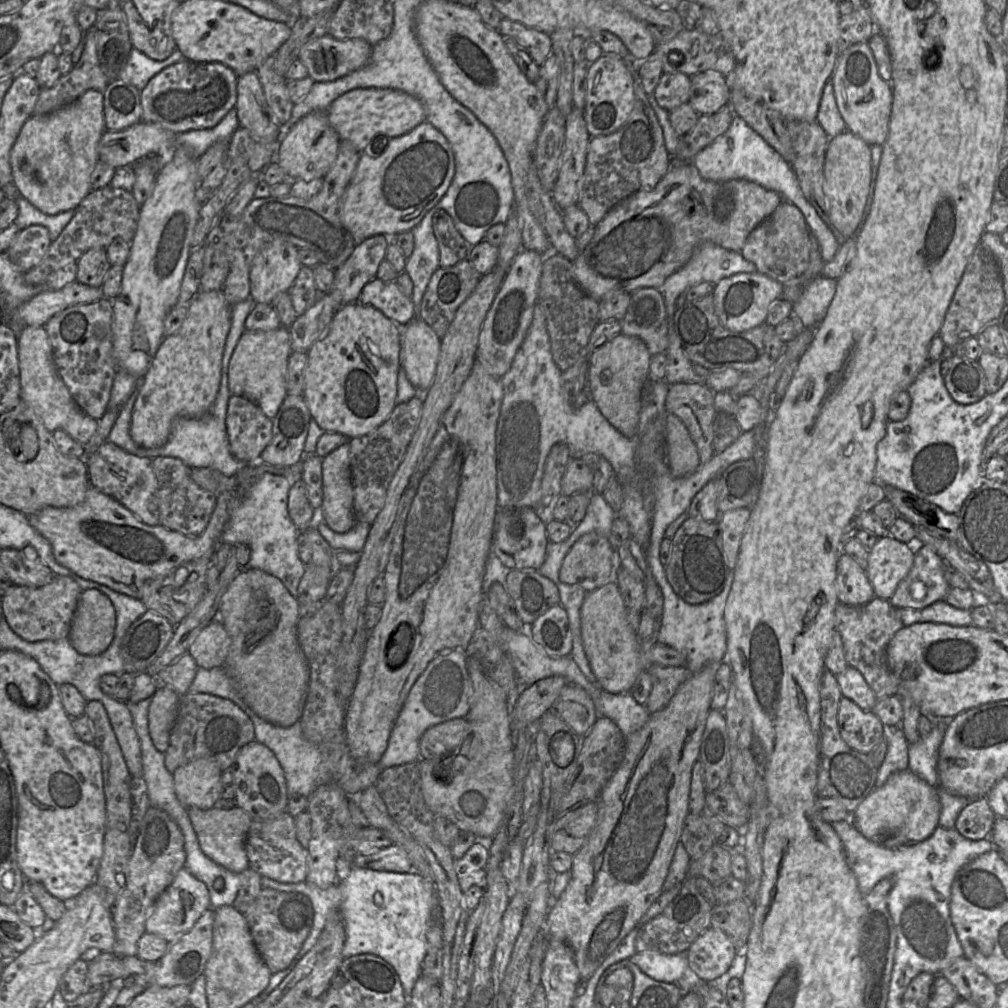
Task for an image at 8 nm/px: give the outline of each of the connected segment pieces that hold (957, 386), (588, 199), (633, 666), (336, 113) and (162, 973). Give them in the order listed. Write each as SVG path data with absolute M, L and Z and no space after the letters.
M953 355L944 376L944 384L951 397L960 404L972 404L986 394L984 372L977 360Z
M629 62L635 103L628 120L615 132L591 137L586 164L580 183L578 204L586 213L591 226L596 226L608 211L620 201L642 189L653 188L668 172L670 158L663 131L654 109L644 91L638 72L638 63Z
M615 581L587 592L580 614L586 657L601 686L612 694L630 693L639 675L653 665L686 666L685 654L665 644L656 642L651 648L642 649L627 620L628 609Z
M357 88L335 99L326 110L332 128L341 141L349 141L360 153L377 135L404 135L426 120L423 104L414 96L389 88Z
M209 907L196 921L193 927L169 945L165 955L154 962L150 974L150 986L172 987L177 985L191 985L205 969L211 956L213 946L214 909Z

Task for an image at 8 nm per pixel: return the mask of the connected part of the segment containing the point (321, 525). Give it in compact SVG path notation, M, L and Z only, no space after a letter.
M316 511L316 515L317 519L313 525L328 542L333 551L362 552L370 532L370 524L357 522L348 532L336 533L322 521L318 511Z

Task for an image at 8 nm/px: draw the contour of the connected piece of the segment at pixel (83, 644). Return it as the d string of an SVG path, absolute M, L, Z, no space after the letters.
M96 589L82 591L69 632L74 649L87 656L103 653L113 641L115 627L115 609L110 599Z

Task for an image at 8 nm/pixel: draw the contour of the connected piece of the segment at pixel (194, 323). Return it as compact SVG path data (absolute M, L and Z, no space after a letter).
M215 290L215 291L209 291L209 292L199 291L194 296L192 301L188 305L188 313L182 323L182 326L175 334L164 337L154 359L152 360L149 366L147 373L140 381L140 388L139 388L135 403L133 405L131 423L130 423L130 436L137 445L144 448L156 448L156 447L162 446L169 437L171 424L175 418L180 416L200 417L209 411L209 409L211 408L211 406L213 405L215 401L215 398L217 396L217 393L220 387L222 358L223 358L224 347L225 347L227 335L230 330L230 326L231 326L231 306L226 301L222 290Z

